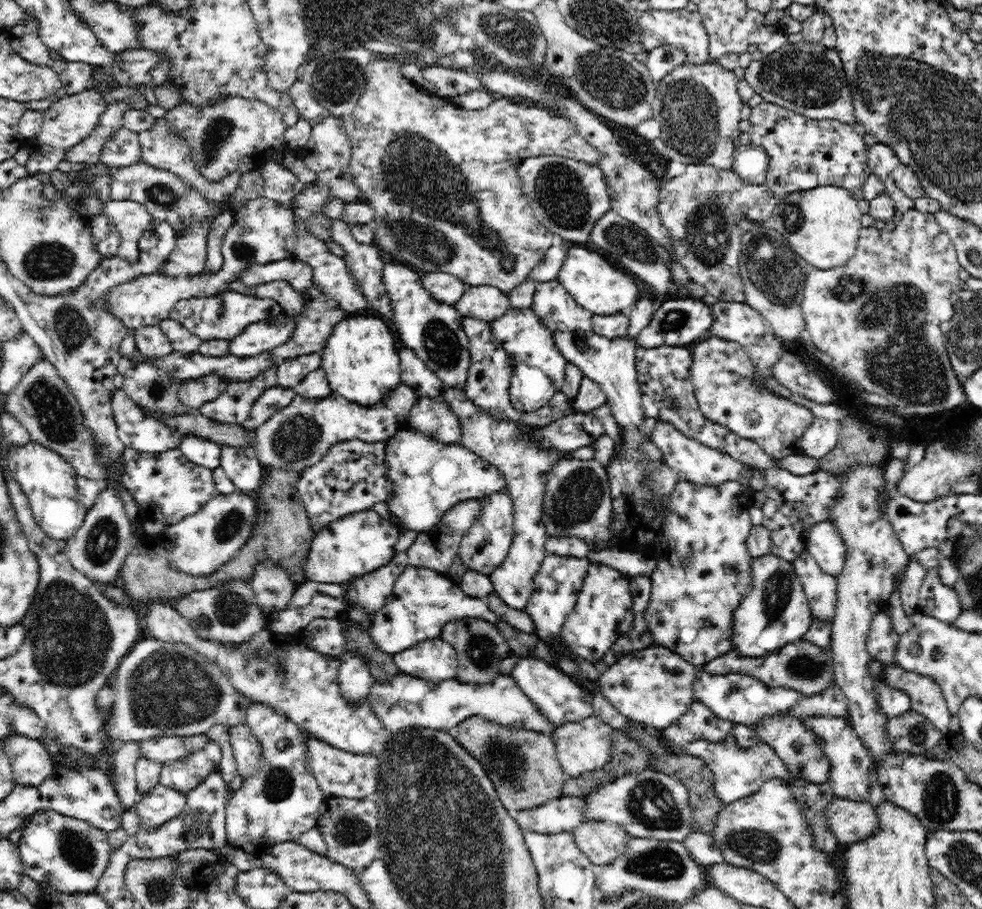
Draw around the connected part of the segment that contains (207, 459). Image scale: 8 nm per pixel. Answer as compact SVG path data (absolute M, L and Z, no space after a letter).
M182 436L182 444L179 450L193 464L198 464L204 468L220 467L221 446L198 436Z

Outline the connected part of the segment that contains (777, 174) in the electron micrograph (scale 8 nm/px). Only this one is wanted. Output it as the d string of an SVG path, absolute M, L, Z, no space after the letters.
M762 102L751 108L748 129L751 146L761 146L769 156L768 173L765 185L776 198L785 197L791 192L810 190L821 186L845 188L858 201L863 199L863 186L866 178L872 174L867 160L870 146L864 143L862 135L857 134L853 125L836 119L814 120L806 118L778 104Z

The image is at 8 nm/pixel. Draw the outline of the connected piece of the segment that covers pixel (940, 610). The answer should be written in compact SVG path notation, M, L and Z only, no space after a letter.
M928 569L921 586L919 611L932 615L944 623L953 624L962 612L958 593L953 587L946 586L937 569Z

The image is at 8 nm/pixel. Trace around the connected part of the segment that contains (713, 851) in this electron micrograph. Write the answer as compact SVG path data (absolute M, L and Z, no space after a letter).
M700 828L688 832L682 843L688 849L690 856L699 865L718 865L726 861L724 860L722 851L714 843L713 836L702 832Z

